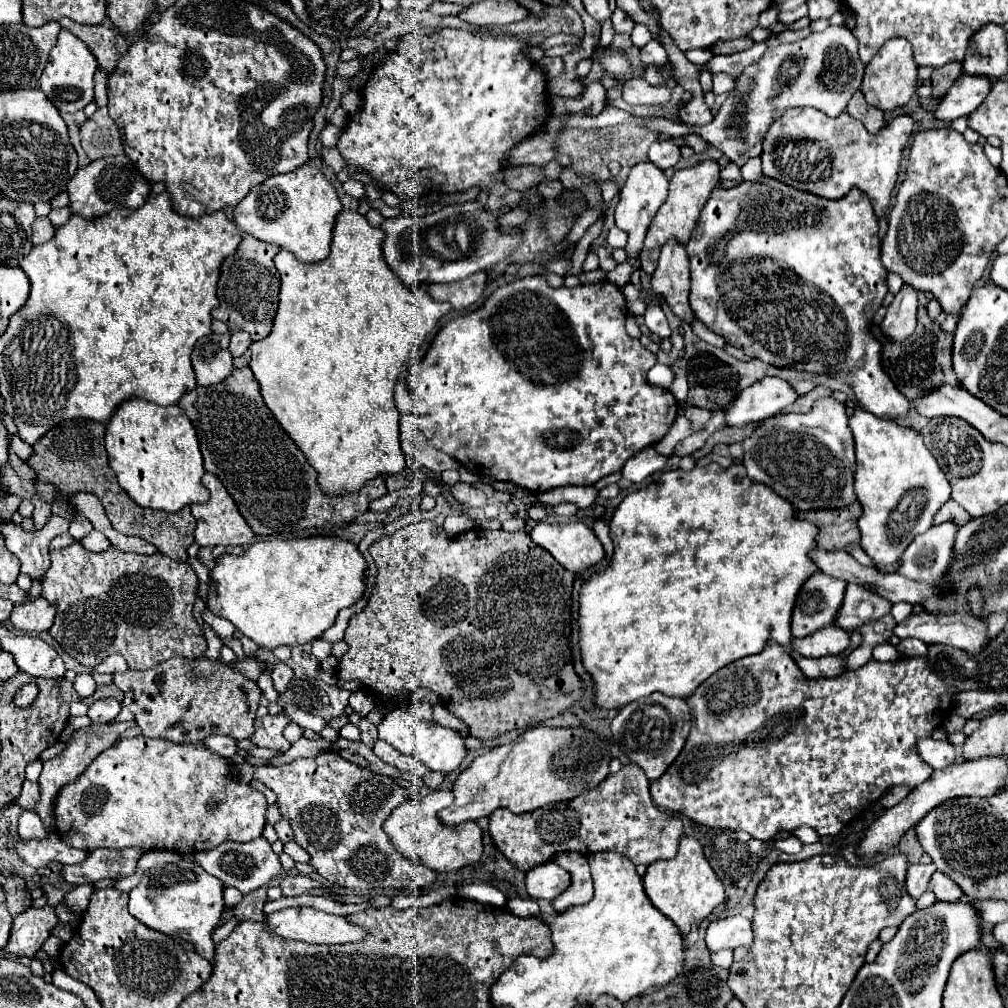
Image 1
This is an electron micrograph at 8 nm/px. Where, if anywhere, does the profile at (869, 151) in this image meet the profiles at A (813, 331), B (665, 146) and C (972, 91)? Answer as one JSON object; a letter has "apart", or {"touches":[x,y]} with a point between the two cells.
{"A":{"touches":[823,196]},"B":"apart","C":"apart"}

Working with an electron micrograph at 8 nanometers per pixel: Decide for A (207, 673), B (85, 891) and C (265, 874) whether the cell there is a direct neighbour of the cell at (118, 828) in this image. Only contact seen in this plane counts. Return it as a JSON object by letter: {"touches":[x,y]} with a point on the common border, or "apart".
{"A":{"touches":[169,740]},"B":"apart","C":{"touches":[244,841]}}

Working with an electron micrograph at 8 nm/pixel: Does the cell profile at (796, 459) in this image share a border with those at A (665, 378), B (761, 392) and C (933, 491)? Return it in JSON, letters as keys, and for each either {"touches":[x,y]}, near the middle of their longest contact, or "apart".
{"A":"apart","B":{"touches":[768,417]},"C":{"touches":[855,457]}}

